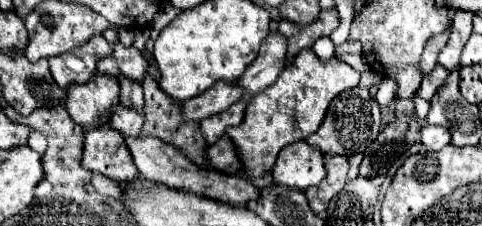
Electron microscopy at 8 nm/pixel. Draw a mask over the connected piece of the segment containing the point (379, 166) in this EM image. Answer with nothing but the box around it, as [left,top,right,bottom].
[359,114,421,178]

